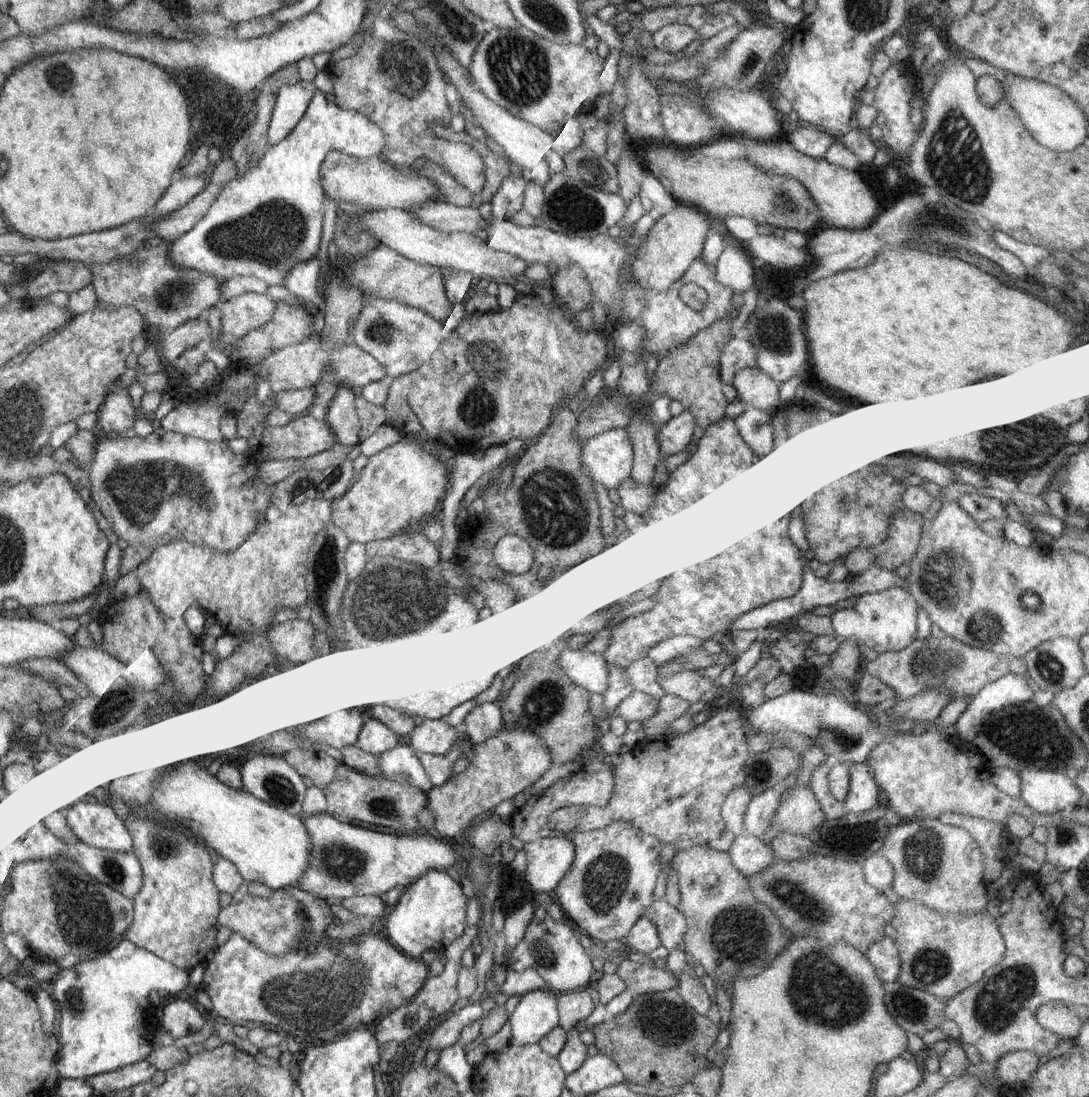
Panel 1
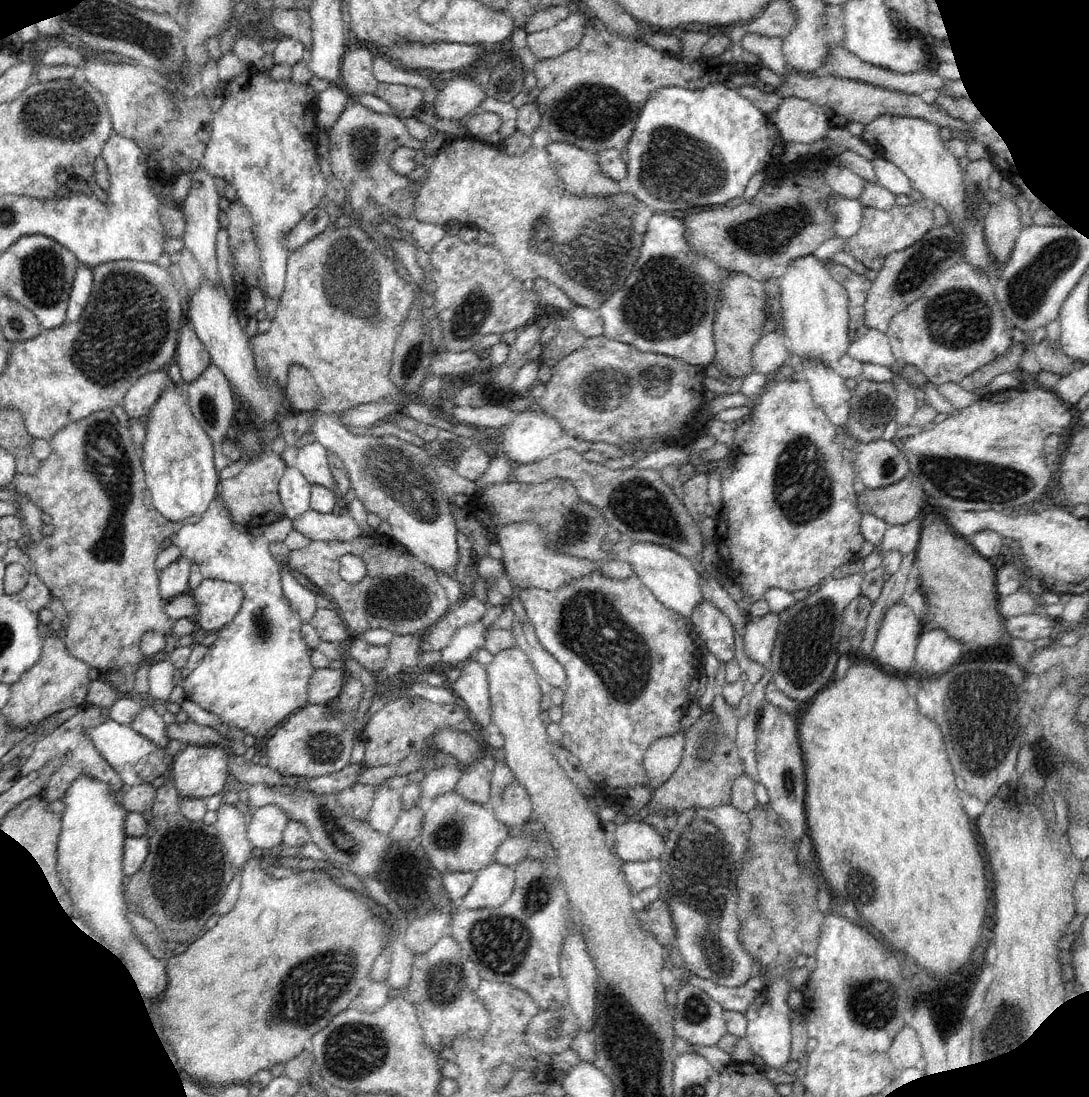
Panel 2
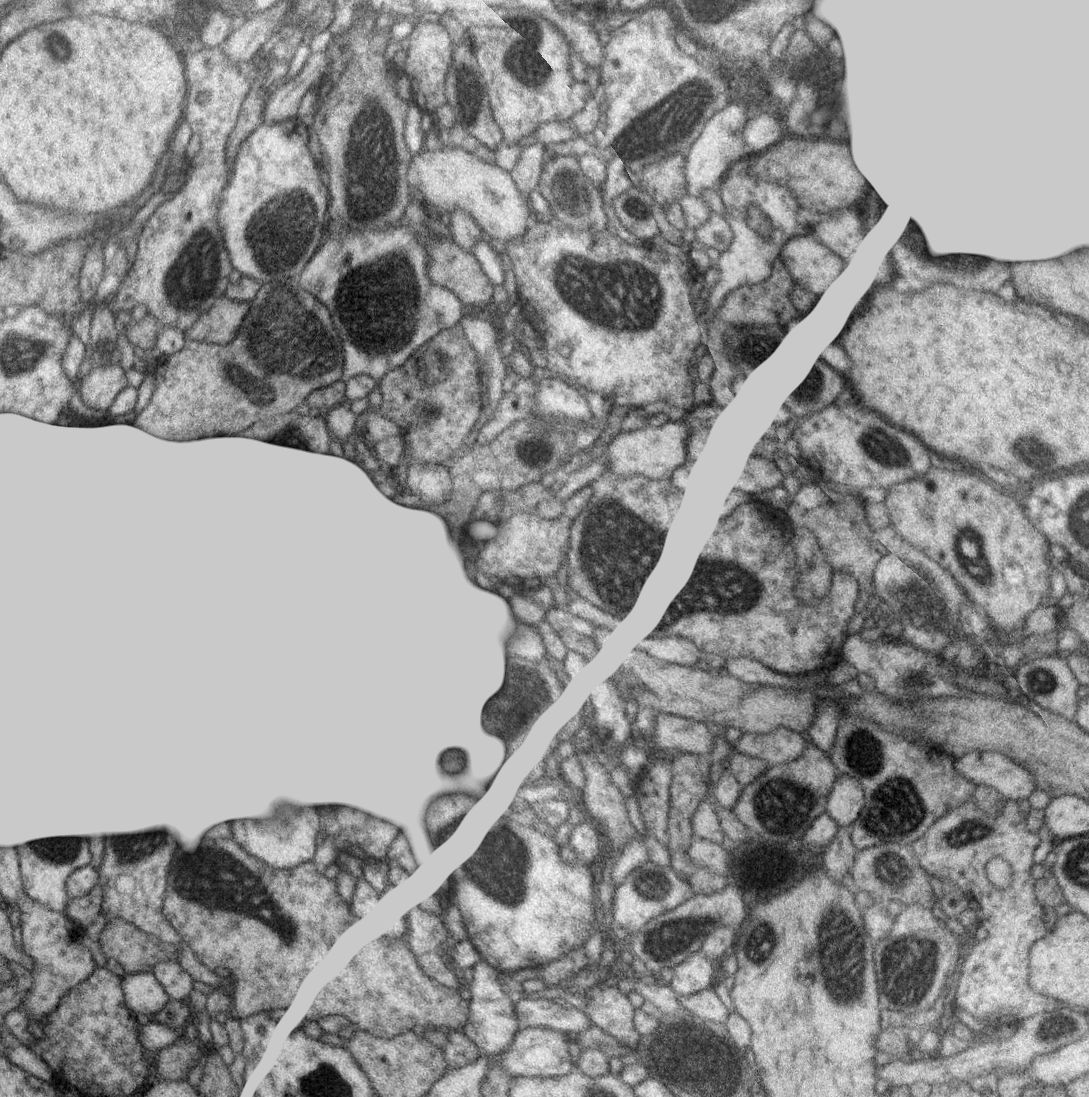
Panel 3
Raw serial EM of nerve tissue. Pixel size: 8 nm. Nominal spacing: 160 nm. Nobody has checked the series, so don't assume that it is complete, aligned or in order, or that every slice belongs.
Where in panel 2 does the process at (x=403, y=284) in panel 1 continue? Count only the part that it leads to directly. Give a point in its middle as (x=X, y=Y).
(x=743, y=307)

